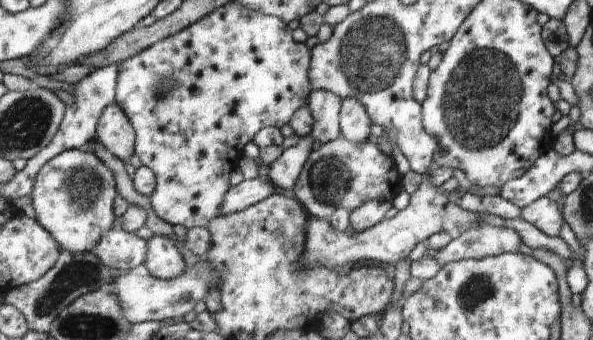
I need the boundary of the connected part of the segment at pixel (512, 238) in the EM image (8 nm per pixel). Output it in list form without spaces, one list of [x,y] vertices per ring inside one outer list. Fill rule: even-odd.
[[[479,224],[462,232],[443,250],[431,252],[427,247],[425,255],[435,258],[442,267],[444,264],[468,258],[479,260],[506,252],[517,254],[521,249],[521,244],[519,233],[513,229]]]

